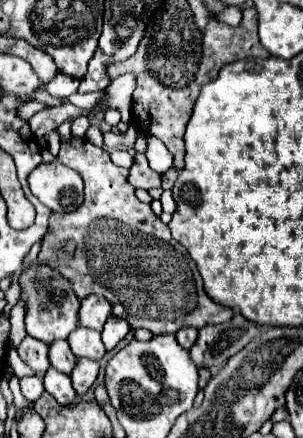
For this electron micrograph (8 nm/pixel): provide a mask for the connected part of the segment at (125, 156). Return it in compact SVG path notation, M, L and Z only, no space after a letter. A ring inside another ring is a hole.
M112 151L110 157L112 157L112 163L114 163L114 165L126 167L126 169L130 169L130 167L132 167L132 161L134 161L134 159L130 157L130 153L126 153L126 151Z

